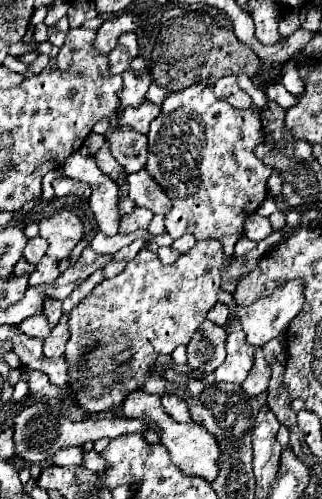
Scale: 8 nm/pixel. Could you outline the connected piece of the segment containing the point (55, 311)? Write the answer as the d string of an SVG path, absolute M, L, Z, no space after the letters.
M48 298L48 300L44 302L44 314L46 314L50 326L56 326L58 320L60 320L60 316L62 316L62 302Z

